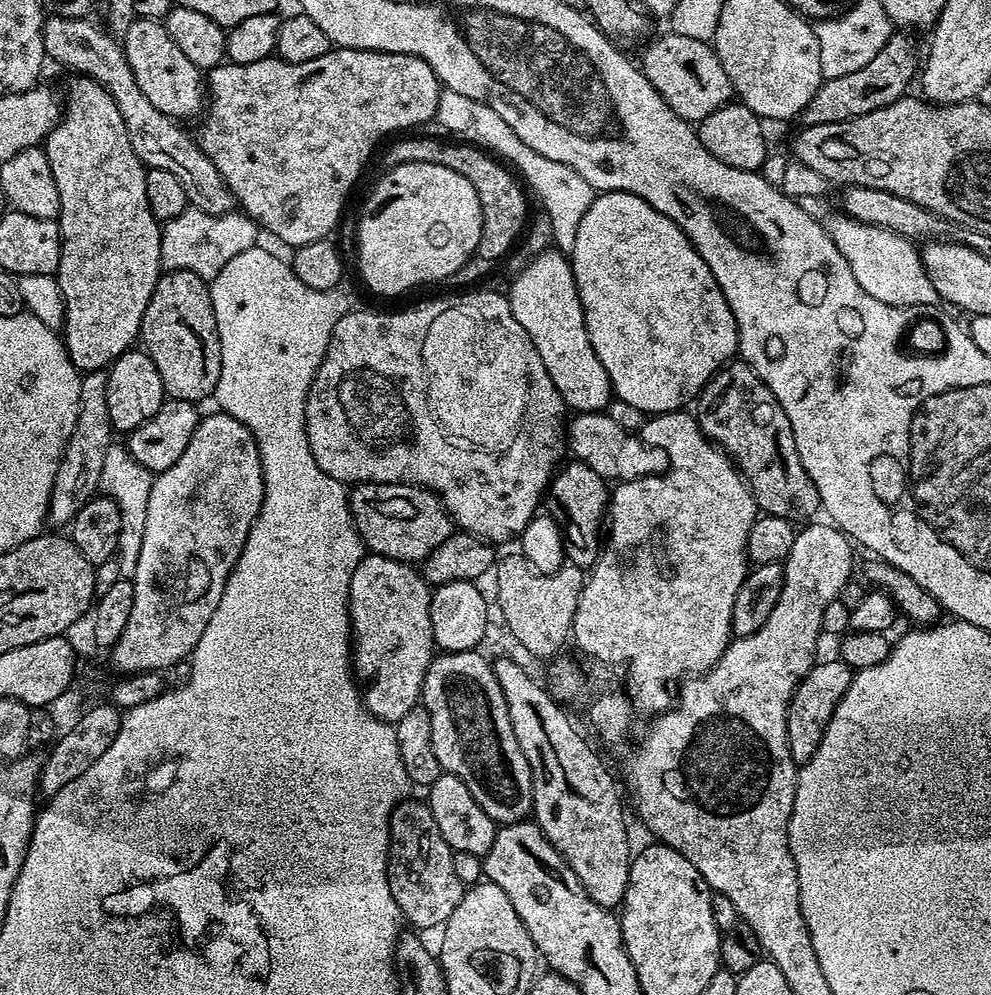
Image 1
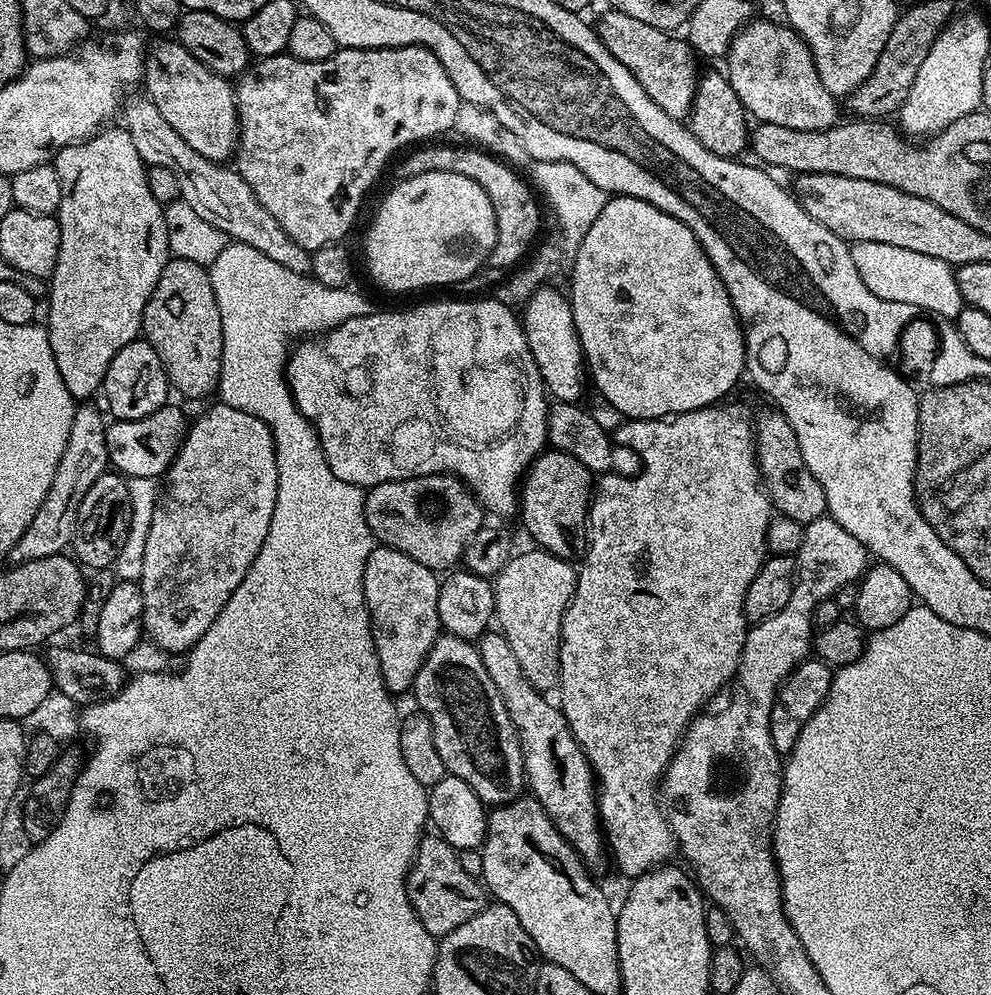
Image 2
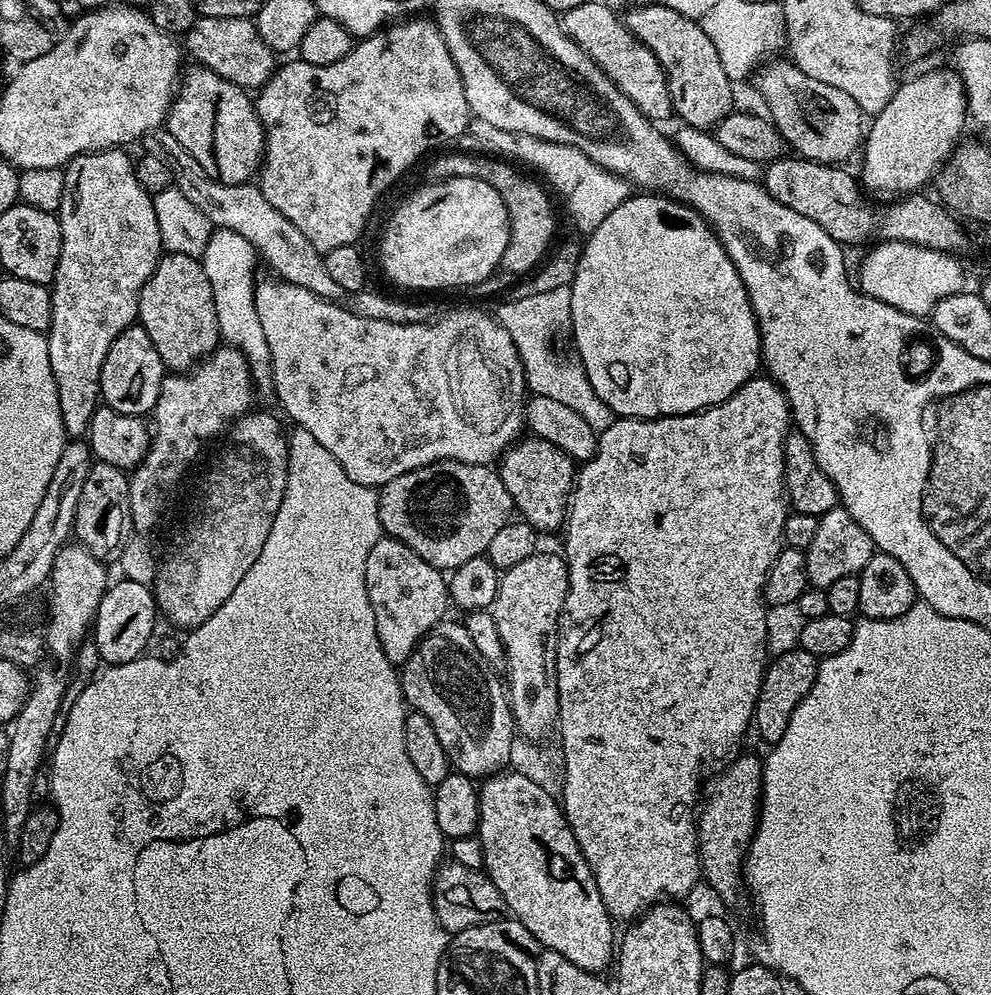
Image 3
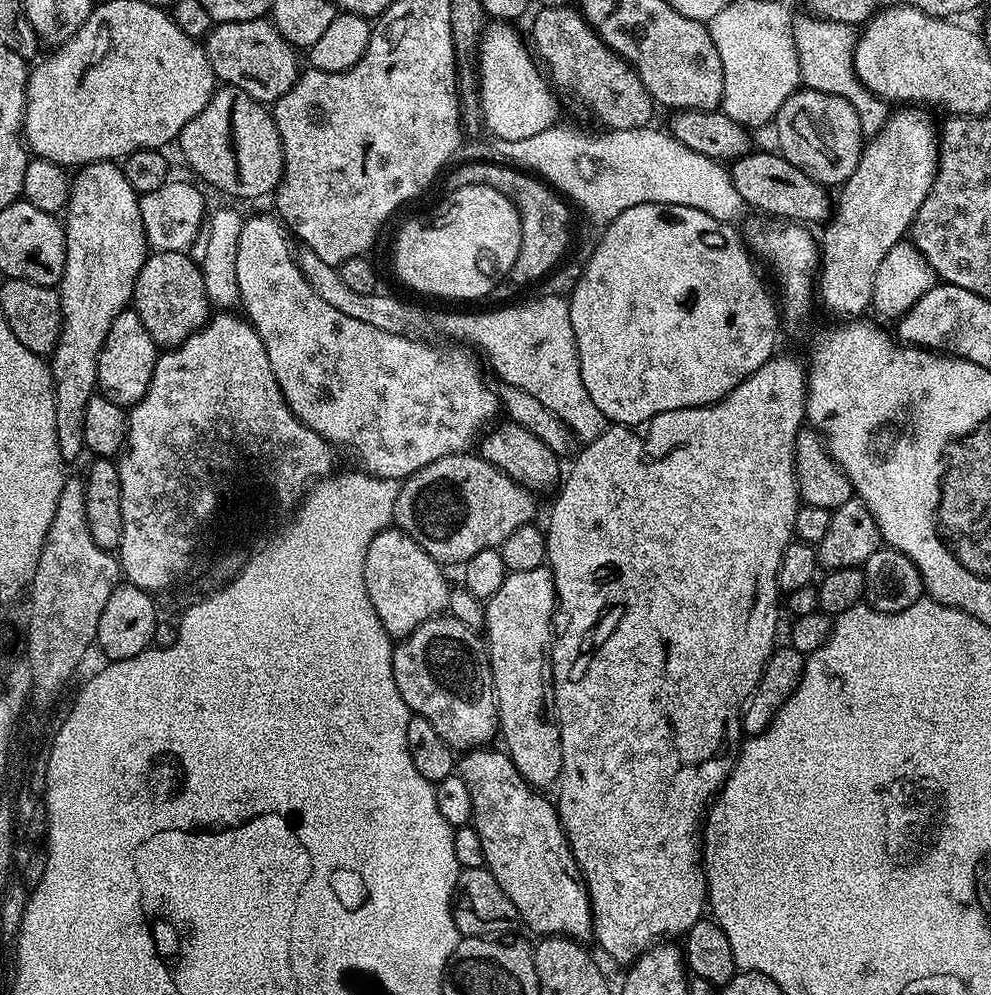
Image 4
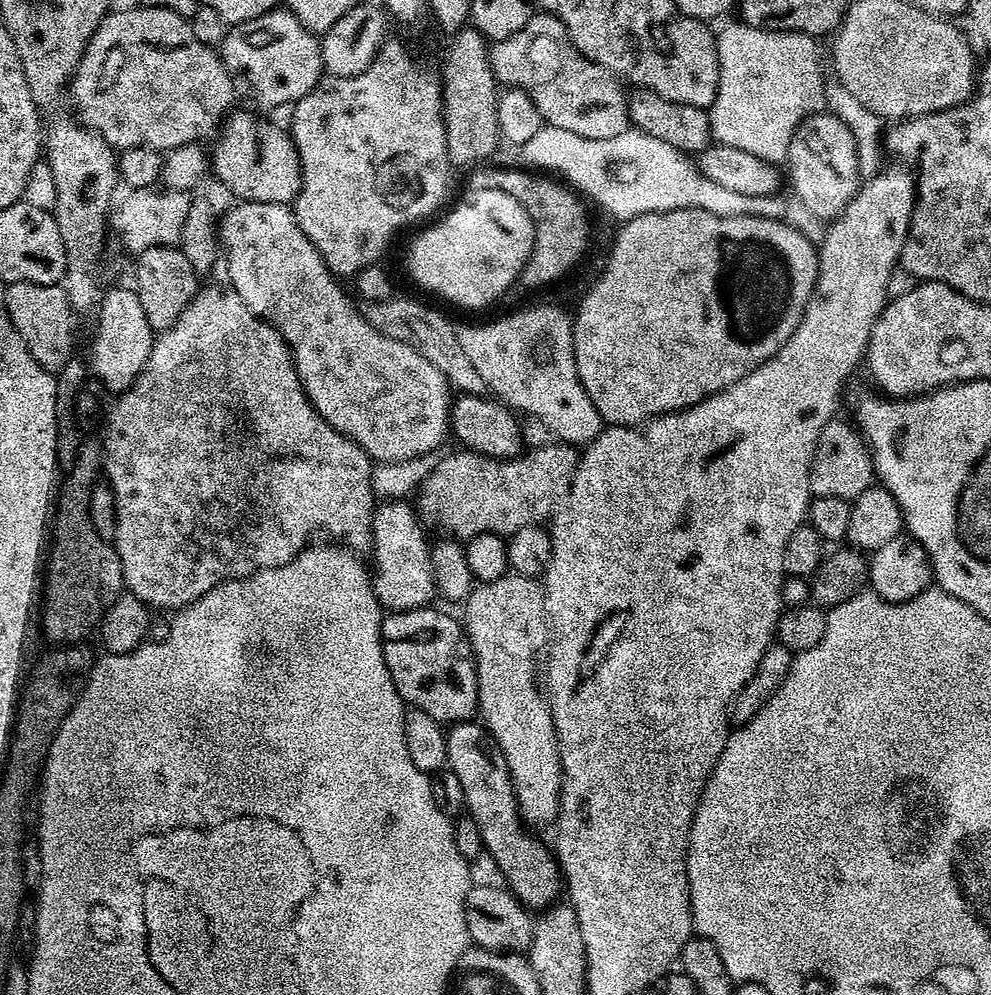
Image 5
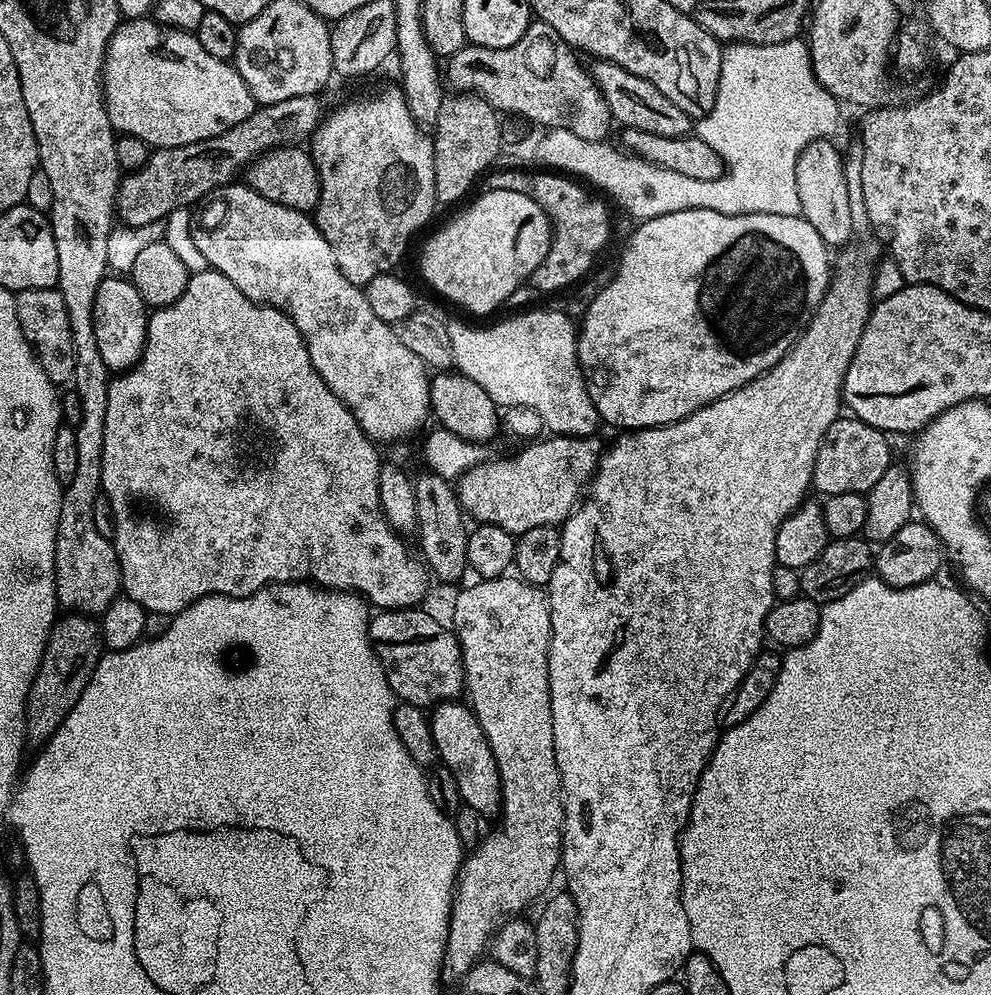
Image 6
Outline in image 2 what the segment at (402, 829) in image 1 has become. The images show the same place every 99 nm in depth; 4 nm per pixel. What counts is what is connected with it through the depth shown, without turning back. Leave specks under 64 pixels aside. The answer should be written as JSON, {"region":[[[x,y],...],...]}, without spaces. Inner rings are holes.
{"region":[[[425,834],[420,837],[420,845],[408,871],[408,897],[418,922],[437,938],[449,936],[462,922],[474,918],[485,907],[486,888],[477,877],[462,870],[462,862],[457,849],[451,848],[439,834]]]}

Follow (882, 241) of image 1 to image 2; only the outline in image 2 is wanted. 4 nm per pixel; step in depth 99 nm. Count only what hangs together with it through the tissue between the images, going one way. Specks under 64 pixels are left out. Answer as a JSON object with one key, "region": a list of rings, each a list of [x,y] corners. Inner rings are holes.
{"region":[[[855,242],[851,250],[862,282],[866,282],[868,289],[878,294],[878,298],[886,298],[886,302],[906,302],[918,306],[922,312],[935,317],[945,316],[950,321],[955,321],[966,307],[958,290],[953,265],[942,262],[942,258],[902,250],[902,246],[886,246],[886,242]]]}

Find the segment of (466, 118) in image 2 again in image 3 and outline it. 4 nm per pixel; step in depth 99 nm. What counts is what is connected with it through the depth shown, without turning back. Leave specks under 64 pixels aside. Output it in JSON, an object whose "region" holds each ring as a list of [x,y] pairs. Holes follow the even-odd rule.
{"region":[[[475,118],[468,121],[467,135],[473,136],[484,147],[481,149],[485,153],[495,154],[500,158],[511,158],[513,161],[521,160],[516,162],[521,165],[529,164],[533,168],[531,169],[533,173],[541,172],[545,176],[543,179],[547,187],[553,193],[556,191],[564,199],[564,208],[568,211],[573,226],[581,234],[598,230],[598,226],[602,226],[604,219],[614,210],[618,210],[618,206],[622,206],[622,202],[626,202],[629,198],[630,185],[627,180],[598,166],[593,160],[586,158],[582,150],[574,146],[539,140],[533,136],[519,136],[516,132],[498,130],[498,126]]]}

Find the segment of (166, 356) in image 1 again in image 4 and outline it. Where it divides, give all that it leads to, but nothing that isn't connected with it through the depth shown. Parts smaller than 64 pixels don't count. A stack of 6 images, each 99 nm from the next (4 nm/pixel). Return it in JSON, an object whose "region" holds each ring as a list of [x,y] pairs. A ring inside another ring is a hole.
{"region":[[[153,251],[145,260],[142,270],[138,274],[138,282],[134,286],[132,304],[138,318],[142,318],[142,326],[150,330],[150,338],[161,349],[177,348],[190,334],[194,334],[208,320],[210,305],[206,294],[206,282],[200,273],[200,265],[187,252],[158,252]]]}

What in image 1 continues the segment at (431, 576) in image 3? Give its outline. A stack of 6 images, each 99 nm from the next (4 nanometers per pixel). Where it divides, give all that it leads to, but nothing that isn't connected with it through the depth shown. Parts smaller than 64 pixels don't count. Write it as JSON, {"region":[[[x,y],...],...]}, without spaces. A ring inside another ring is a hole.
{"region":[[[365,555],[358,562],[358,570],[350,578],[348,613],[352,619],[352,647],[354,649],[354,675],[362,685],[364,704],[380,720],[395,725],[412,708],[421,703],[426,670],[434,659],[434,634],[430,626],[430,602],[433,589],[411,563],[377,556]]]}

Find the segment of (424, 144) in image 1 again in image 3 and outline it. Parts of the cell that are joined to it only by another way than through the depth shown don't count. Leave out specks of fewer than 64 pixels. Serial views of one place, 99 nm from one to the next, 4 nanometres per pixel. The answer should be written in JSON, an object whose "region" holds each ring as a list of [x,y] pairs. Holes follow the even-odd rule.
{"region":[[[444,152],[441,156],[433,155],[431,157],[432,165],[428,168],[429,181],[449,180],[457,176],[458,178],[478,178],[482,182],[490,182],[490,186],[494,186],[494,190],[498,190],[498,194],[502,198],[502,202],[508,211],[508,221],[510,222],[510,242],[506,246],[506,254],[502,254],[502,262],[500,268],[506,272],[512,272],[517,278],[523,277],[525,274],[531,273],[549,255],[550,249],[553,247],[556,236],[556,212],[552,209],[552,204],[548,201],[549,193],[546,191],[543,183],[535,184],[531,180],[531,175],[523,176],[519,172],[519,167],[513,166],[507,159],[497,158],[492,154],[479,154],[475,156],[472,152]]]}

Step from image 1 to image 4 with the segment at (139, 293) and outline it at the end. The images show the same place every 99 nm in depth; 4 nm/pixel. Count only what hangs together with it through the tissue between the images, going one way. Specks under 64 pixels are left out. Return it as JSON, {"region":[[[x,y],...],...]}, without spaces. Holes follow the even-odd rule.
{"region":[[[100,160],[97,164],[83,165],[77,172],[80,173],[77,176],[75,173],[71,177],[72,189],[68,195],[67,209],[62,216],[66,238],[66,266],[58,285],[62,306],[62,326],[60,340],[50,357],[52,385],[56,399],[54,422],[58,426],[58,450],[65,462],[72,462],[80,455],[85,455],[82,425],[86,419],[86,402],[90,402],[90,398],[97,391],[98,354],[106,342],[110,322],[114,322],[114,318],[118,318],[118,314],[132,304],[138,274],[150,255],[140,209],[141,197],[134,190],[134,186],[126,182],[123,167],[110,160]]]}

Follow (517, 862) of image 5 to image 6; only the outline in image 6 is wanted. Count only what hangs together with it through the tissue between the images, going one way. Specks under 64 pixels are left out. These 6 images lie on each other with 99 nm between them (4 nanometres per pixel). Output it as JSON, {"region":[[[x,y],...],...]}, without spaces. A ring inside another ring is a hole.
{"region":[[[446,700],[431,709],[430,719],[434,746],[439,763],[454,774],[463,807],[473,808],[481,818],[495,817],[500,811],[500,775],[490,742],[478,722],[476,713],[467,703]]]}

